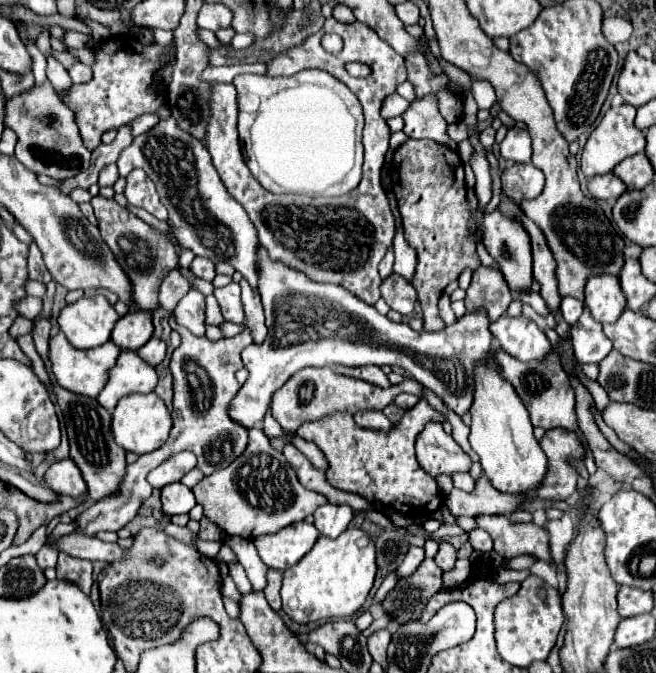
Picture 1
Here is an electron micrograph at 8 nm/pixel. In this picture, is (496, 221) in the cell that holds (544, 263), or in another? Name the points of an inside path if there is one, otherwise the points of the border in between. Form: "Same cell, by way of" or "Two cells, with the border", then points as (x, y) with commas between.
Two cells, with the border (500, 206), (510, 217), (516, 217), (522, 221), (524, 227), (528, 230), (532, 246), (532, 271), (534, 279)

